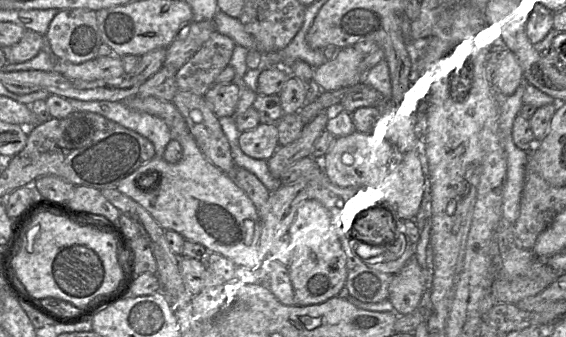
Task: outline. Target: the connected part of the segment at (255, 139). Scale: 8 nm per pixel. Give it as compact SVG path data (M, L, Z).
M262 123L256 129L241 133L239 144L250 158L267 162L279 147L278 127Z

